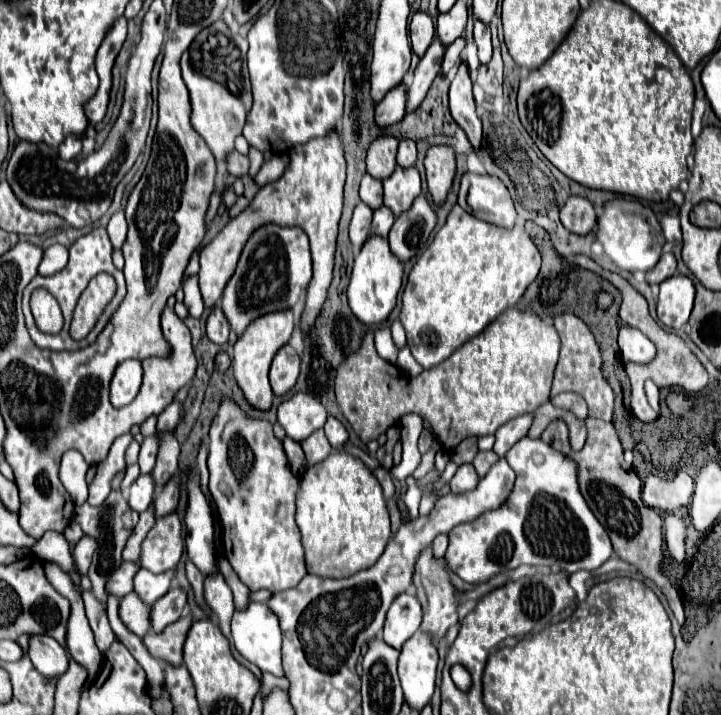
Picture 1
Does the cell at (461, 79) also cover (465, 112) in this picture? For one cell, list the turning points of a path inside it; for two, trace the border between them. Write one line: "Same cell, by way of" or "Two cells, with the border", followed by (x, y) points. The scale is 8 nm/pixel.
Same cell, by way of (456, 95)

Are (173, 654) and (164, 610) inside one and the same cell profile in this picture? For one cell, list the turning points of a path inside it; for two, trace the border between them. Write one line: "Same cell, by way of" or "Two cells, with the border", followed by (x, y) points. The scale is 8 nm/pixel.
Two cells, with the border (151, 631), (162, 632), (162, 630), (164, 630), (166, 626), (169, 626), (170, 624), (172, 624), (172, 622), (179, 620), (182, 616)

